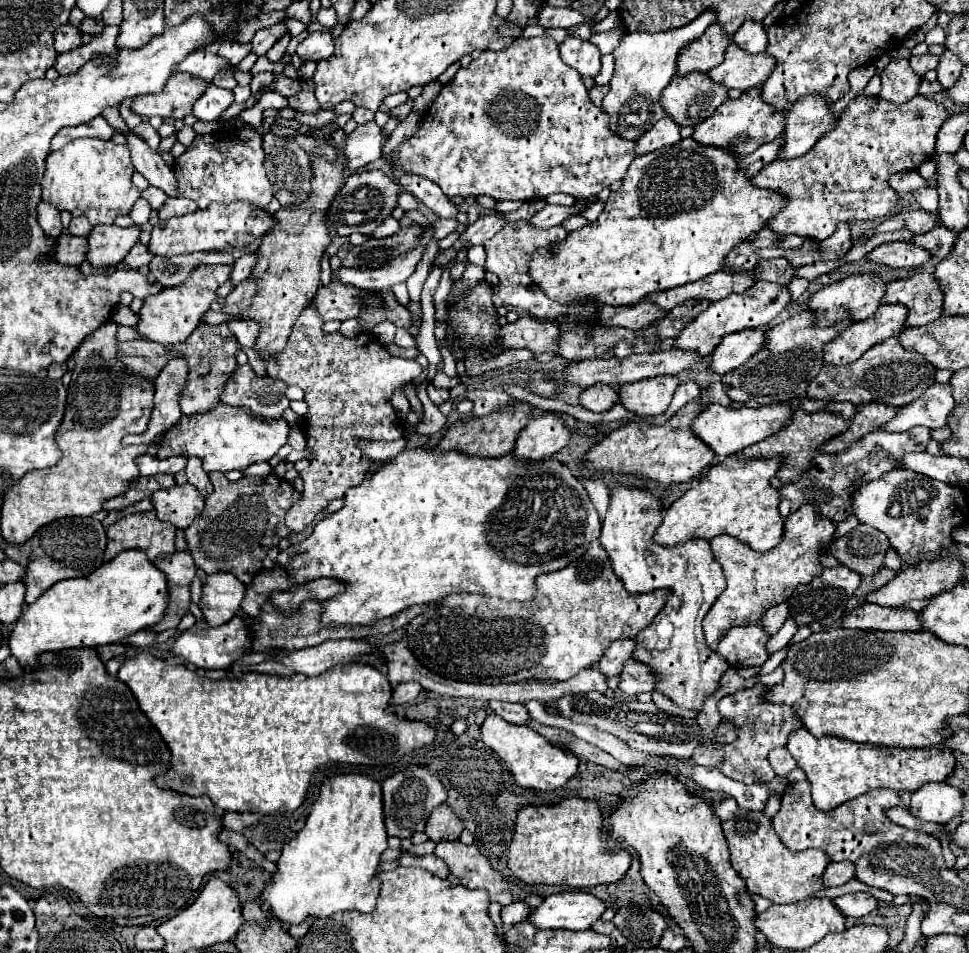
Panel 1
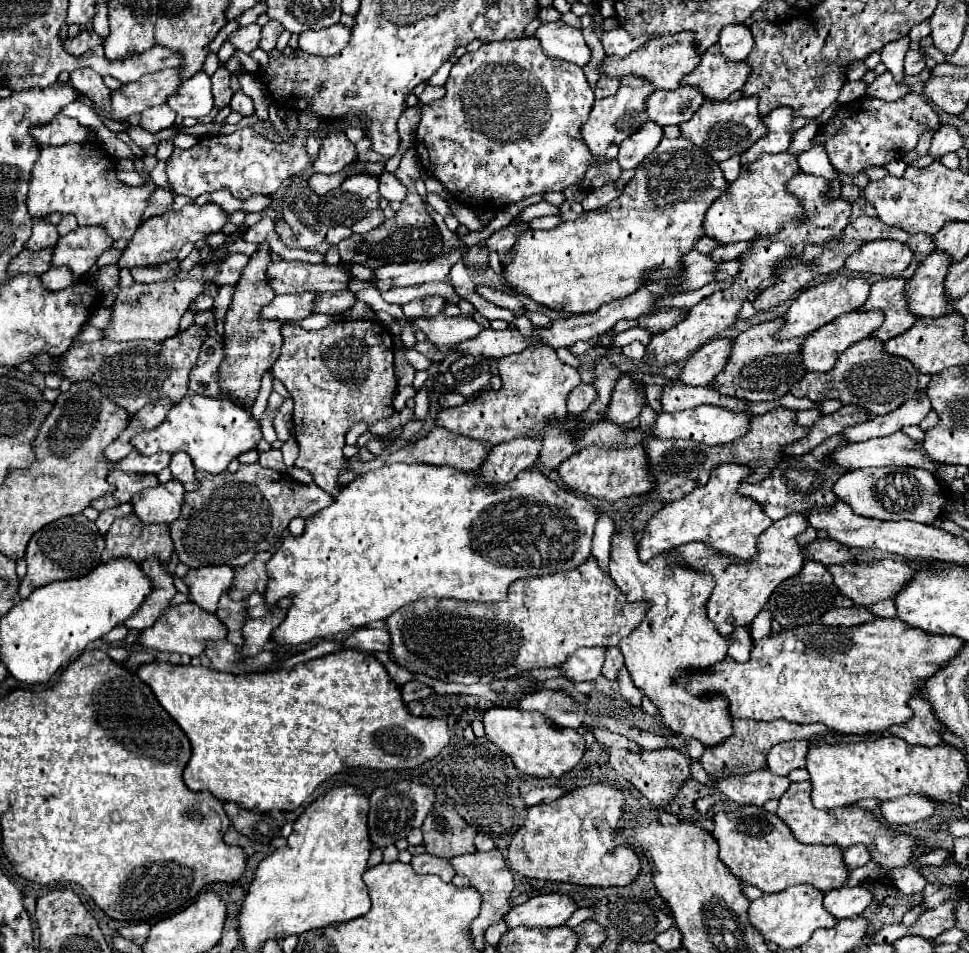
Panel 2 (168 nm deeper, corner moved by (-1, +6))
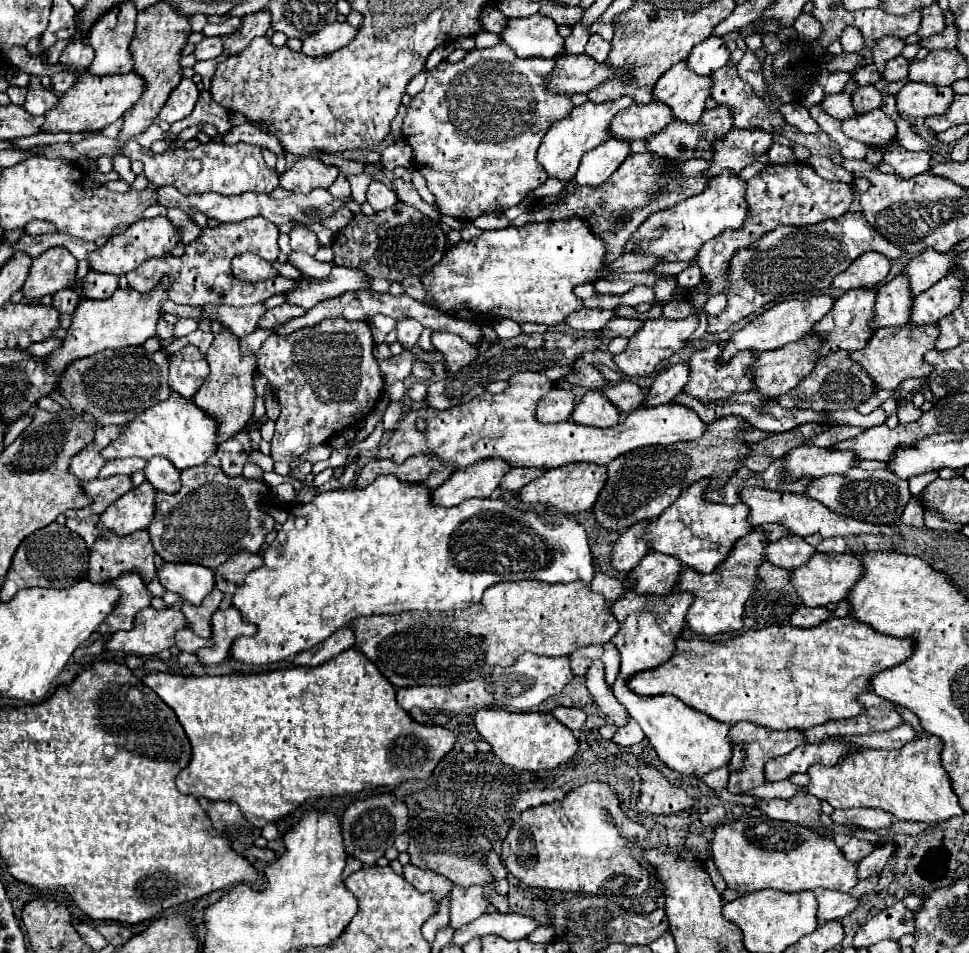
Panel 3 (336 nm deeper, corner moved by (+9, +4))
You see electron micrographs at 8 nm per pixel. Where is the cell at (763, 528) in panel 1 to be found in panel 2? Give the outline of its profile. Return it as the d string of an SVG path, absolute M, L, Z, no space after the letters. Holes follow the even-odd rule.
M719 465L713 469L707 485L697 487L693 493L687 497L667 503L661 511L657 511L641 539L639 539L639 559L649 561L655 555L661 555L663 551L669 551L673 547L691 543L691 541L701 541L715 549L721 555L733 557L733 559L751 559L757 553L757 539L759 535L773 523L761 505L753 501L751 497L743 497L737 493L737 487L743 477L751 473L749 467L743 465Z

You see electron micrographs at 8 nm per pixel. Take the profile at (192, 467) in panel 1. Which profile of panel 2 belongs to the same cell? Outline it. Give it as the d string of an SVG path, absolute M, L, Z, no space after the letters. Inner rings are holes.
M173 453L171 463L169 463L171 475L183 483L185 491L197 489L197 479L195 479L195 467L191 463L191 457L187 453Z

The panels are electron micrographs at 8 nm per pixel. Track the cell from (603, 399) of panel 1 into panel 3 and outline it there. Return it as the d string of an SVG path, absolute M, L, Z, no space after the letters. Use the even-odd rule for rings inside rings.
M555 387L547 397L539 401L537 415L539 421L543 423L559 423L559 421L569 421L573 409L575 409L575 393Z

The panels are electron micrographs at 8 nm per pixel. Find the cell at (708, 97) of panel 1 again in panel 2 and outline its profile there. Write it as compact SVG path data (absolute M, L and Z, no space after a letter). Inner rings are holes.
M677 87L673 91L653 91L645 103L649 121L665 125L681 125L689 121L697 107L703 105L703 95L697 89Z

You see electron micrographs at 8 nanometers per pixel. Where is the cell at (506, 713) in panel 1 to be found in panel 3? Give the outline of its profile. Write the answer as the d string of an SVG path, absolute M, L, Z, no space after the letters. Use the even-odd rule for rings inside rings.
M555 707L551 715L571 731L579 731L587 719L587 715L581 709L573 709L573 707Z

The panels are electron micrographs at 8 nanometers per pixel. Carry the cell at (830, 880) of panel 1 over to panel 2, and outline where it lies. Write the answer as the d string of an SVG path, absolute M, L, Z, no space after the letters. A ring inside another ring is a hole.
M851 845L847 849L843 849L843 859L845 859L845 865L849 867L849 871L865 865L871 857L869 857L869 851L865 849L865 845Z

